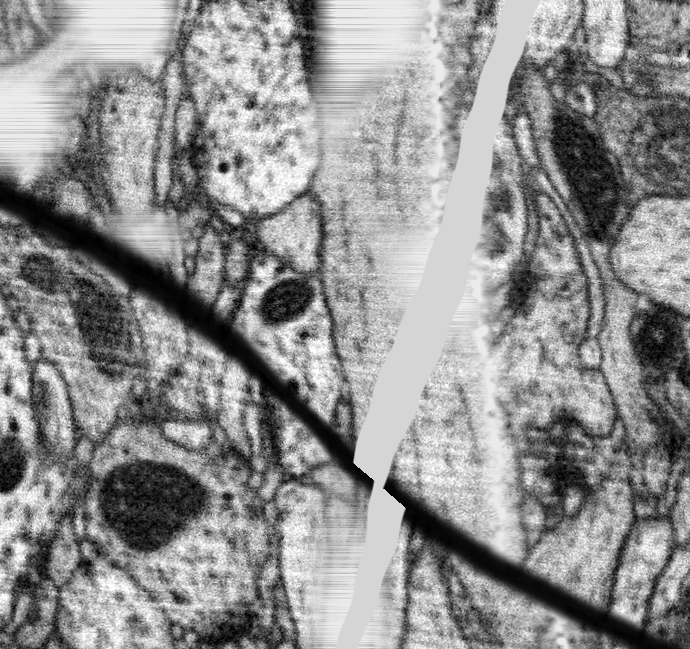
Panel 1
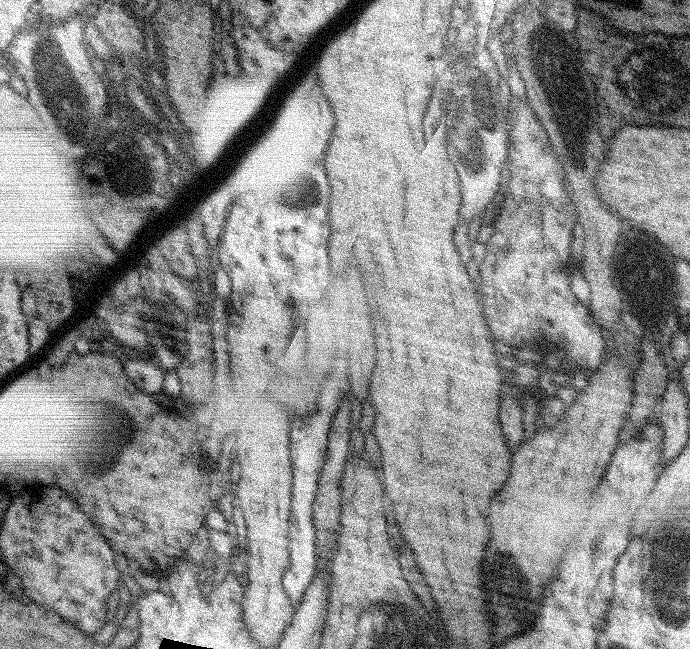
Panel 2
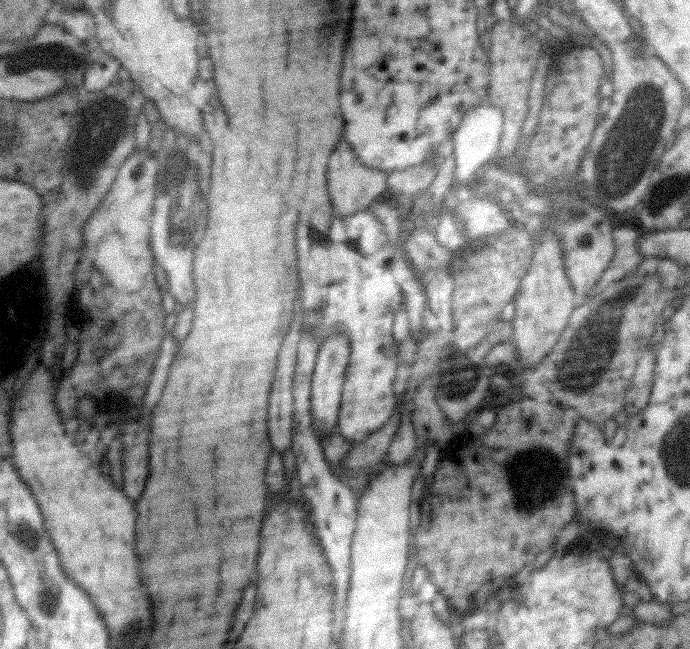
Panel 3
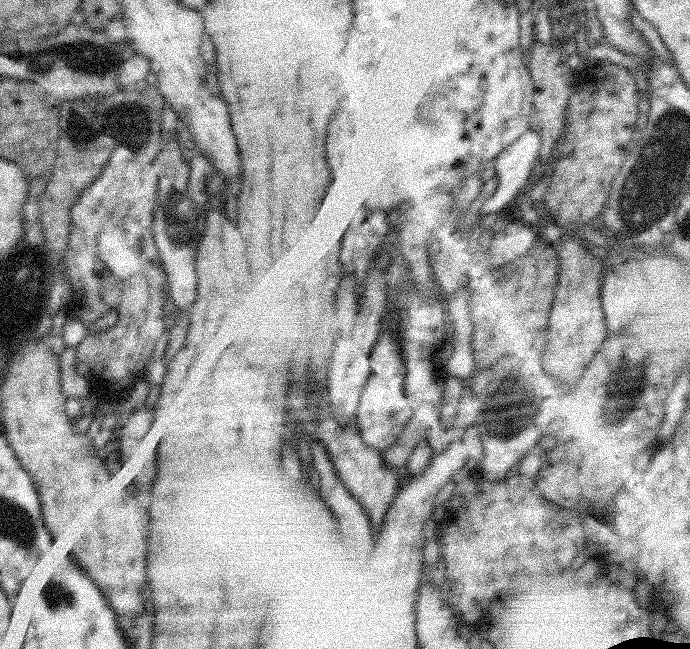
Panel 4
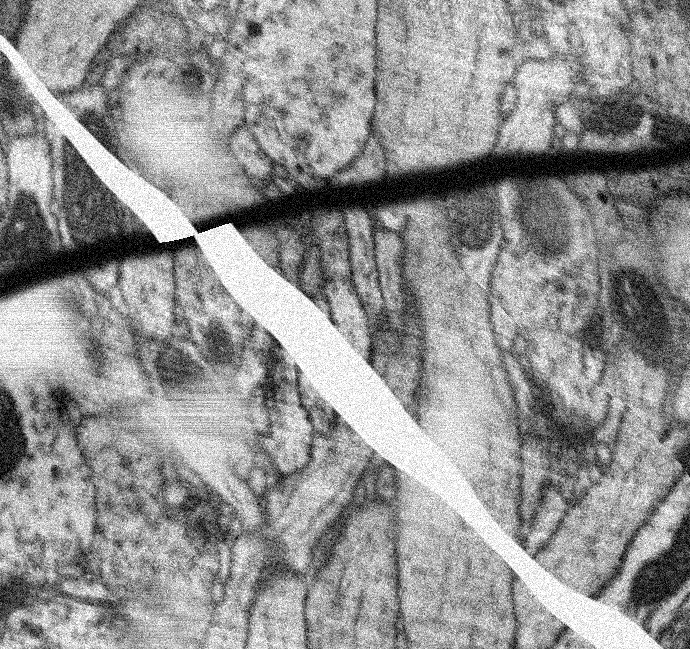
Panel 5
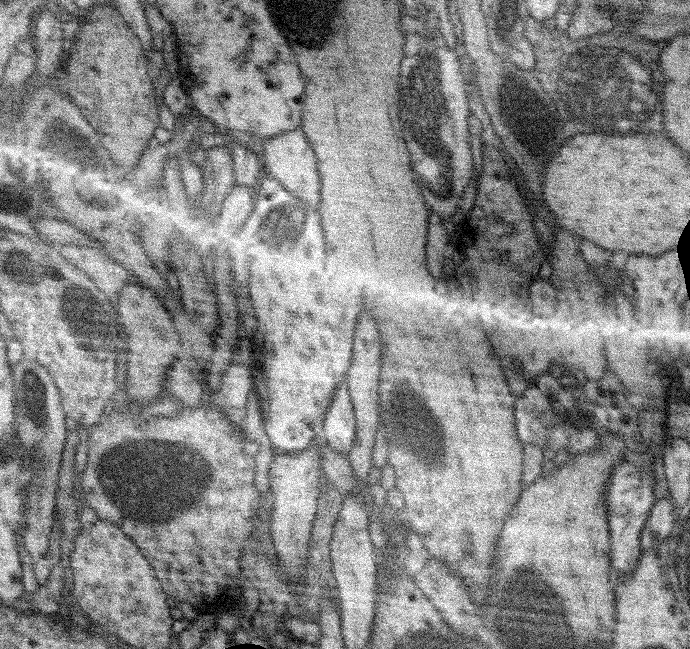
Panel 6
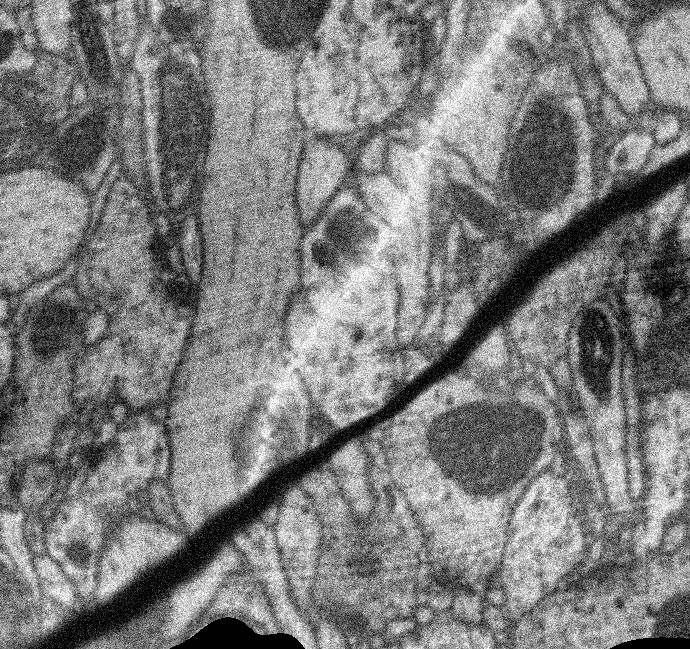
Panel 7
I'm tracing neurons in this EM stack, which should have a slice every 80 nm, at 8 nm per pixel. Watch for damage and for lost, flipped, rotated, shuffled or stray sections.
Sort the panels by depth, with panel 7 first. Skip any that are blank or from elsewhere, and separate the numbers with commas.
7, 6, 1, 2, 3, 4, 5

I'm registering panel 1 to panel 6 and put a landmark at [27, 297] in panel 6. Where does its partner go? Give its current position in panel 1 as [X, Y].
[43, 304]

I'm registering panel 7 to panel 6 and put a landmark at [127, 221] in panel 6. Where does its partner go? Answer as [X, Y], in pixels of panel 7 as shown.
[524, 231]

